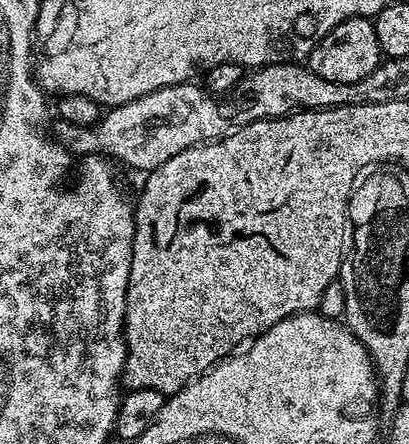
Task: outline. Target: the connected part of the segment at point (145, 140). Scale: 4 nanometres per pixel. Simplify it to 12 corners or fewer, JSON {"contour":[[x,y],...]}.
{"contour":[[195,82],[107,110],[95,125],[57,118],[75,157],[112,155],[149,173],[229,134]]}

